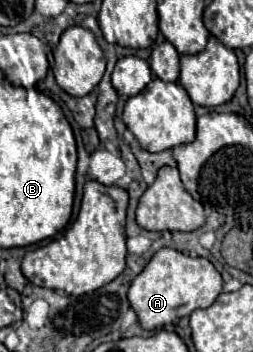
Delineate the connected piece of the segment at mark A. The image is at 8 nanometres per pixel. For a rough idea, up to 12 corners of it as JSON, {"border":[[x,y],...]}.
{"border":[[158,250],[128,302],[144,330],[208,308],[222,276],[206,258]]}

